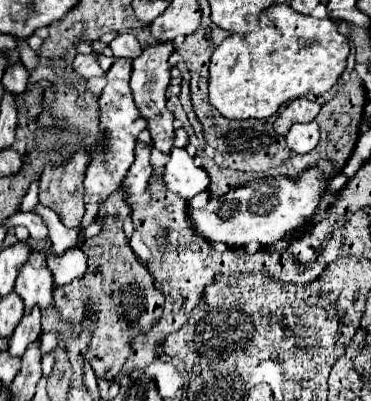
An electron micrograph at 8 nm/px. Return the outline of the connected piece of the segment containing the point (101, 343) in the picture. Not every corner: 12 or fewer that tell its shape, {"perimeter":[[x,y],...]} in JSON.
{"perimeter":[[119,188],[83,242],[85,278],[59,286],[65,322],[97,328],[89,364],[113,380],[135,336],[161,318],[163,294],[133,254]]}

